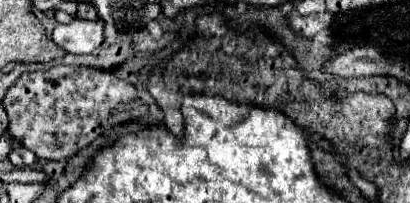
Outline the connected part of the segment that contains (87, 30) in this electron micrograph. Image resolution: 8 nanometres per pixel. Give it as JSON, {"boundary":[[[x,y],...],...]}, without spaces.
{"boundary":[[[74,18],[70,24],[56,24],[52,32],[52,40],[58,48],[68,54],[90,54],[102,44],[104,24],[100,20],[88,22]]]}

